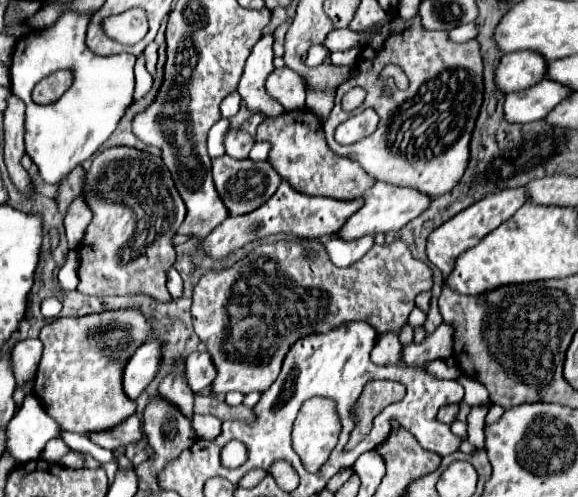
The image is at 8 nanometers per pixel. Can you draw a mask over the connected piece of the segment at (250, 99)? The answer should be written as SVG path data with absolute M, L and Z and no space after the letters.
M264 34L256 46L252 48L252 54L246 60L246 70L242 74L238 92L244 100L244 104L252 110L252 112L262 112L266 116L276 116L282 114L284 108L268 98L268 94L264 94L264 82L268 78L268 74L274 70L274 34Z

